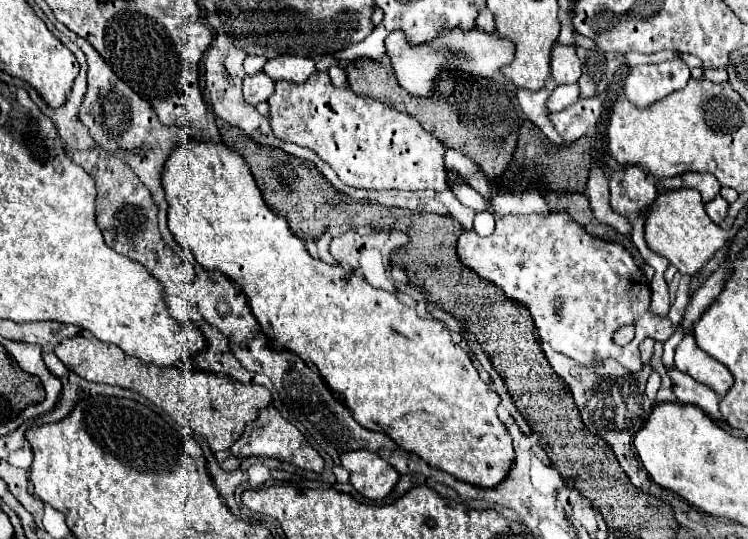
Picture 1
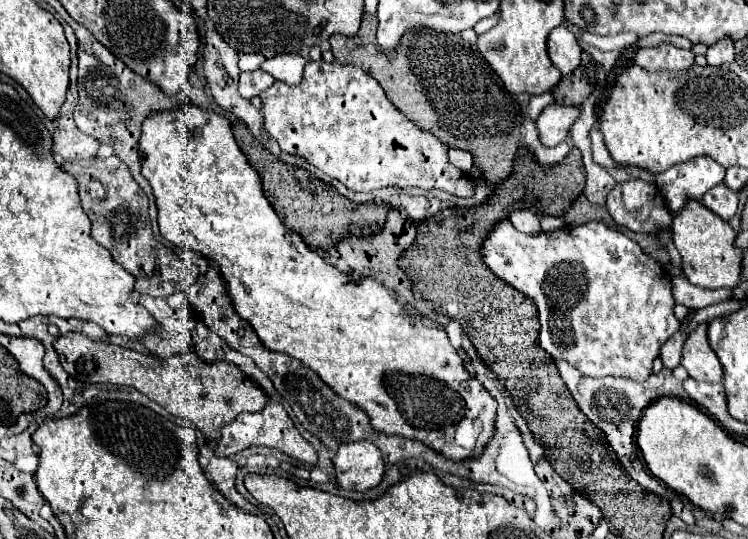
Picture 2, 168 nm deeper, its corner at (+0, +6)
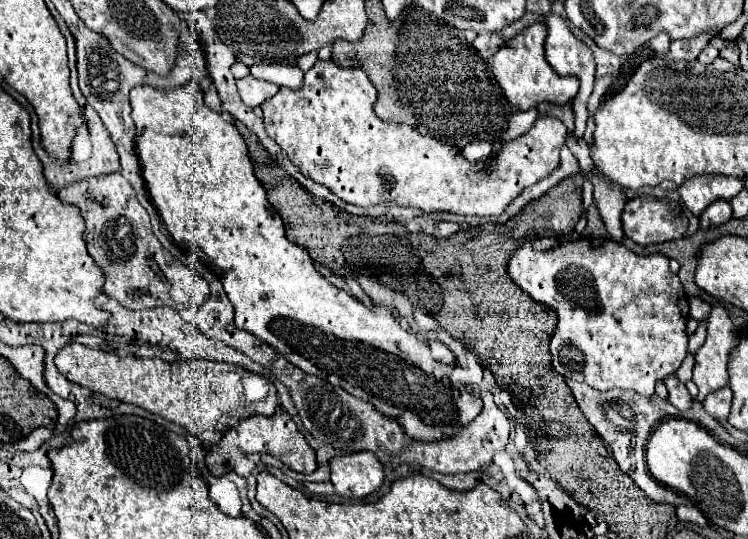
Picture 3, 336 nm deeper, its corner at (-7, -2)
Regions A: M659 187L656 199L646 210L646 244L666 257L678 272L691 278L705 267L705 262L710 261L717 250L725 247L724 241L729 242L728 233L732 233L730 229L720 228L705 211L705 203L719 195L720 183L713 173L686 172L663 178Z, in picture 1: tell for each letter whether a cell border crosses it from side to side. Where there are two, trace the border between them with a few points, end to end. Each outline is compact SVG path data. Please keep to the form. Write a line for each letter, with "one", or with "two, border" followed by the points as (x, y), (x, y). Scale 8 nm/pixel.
A: two, border (660, 189), (673, 190), (686, 186), (694, 188), (699, 193), (704, 204)

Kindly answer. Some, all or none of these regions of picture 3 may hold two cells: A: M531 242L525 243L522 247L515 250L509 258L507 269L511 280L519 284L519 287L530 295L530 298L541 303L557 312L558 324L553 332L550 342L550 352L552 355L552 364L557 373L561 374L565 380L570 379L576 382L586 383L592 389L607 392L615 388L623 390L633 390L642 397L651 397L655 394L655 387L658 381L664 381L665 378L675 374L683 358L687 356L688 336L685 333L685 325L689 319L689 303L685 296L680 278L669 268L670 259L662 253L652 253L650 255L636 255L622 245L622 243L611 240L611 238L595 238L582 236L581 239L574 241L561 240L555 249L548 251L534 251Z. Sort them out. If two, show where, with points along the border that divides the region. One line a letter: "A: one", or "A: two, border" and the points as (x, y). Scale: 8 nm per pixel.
A: one

